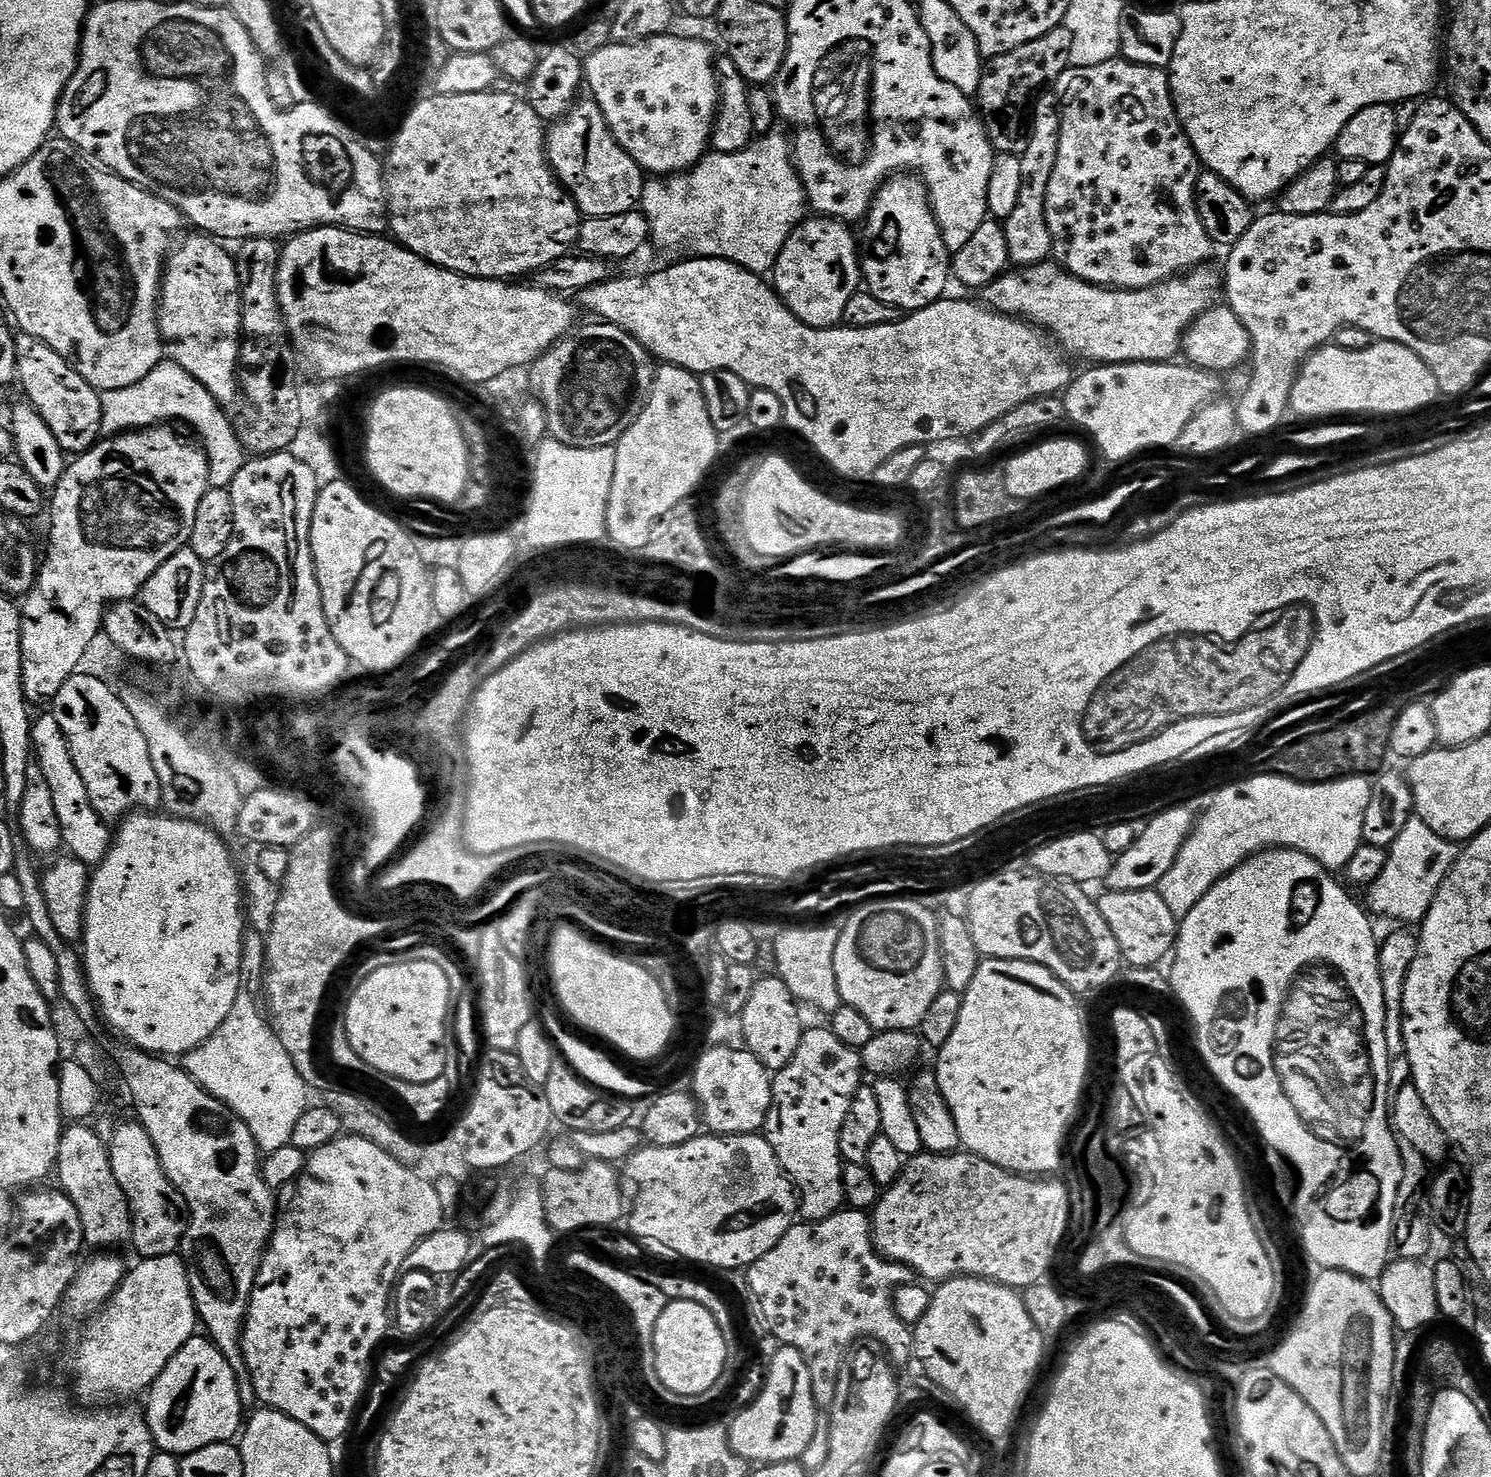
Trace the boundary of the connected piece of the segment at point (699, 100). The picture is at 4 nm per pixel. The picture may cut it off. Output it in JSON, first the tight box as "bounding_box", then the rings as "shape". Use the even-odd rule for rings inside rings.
{"bounding_box":[583,34,718,178],"shape":[[[665,34],[663,36],[651,36],[645,40],[635,40],[632,44],[621,44],[613,42],[607,44],[602,50],[590,54],[583,61],[584,65],[584,82],[591,99],[595,100],[598,110],[602,110],[602,118],[606,118],[606,126],[610,126],[612,137],[638,162],[638,166],[643,168],[645,173],[651,174],[656,178],[663,178],[678,172],[687,172],[709,151],[710,141],[712,138],[712,121],[714,113],[718,107],[718,81],[714,71],[714,55],[712,48],[704,40],[695,40],[692,36],[672,36]]]}

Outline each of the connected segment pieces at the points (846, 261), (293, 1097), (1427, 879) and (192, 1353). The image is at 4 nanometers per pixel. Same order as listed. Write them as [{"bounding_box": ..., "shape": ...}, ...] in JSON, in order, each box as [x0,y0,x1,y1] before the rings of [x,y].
[{"bounding_box":[774,215,862,328],"shape":[[[817,215],[816,220],[805,218],[792,231],[790,238],[786,238],[786,246],[782,246],[782,254],[778,254],[774,269],[774,287],[776,293],[784,301],[784,305],[791,310],[802,322],[815,328],[834,328],[843,321],[846,302],[862,284],[862,256],[858,251],[858,240],[852,237],[852,232],[843,220],[833,220],[829,217]]]},{"bounding_box":[182,994,310,1154],"shape":[[[248,994],[238,997],[230,1014],[226,1014],[226,1022],[209,1040],[183,1057],[182,1067],[250,1126],[250,1134],[254,1134],[256,1145],[264,1154],[291,1145],[294,1128],[310,1107],[308,1085],[298,1074],[290,1054],[286,1054],[286,1046],[278,1042],[261,1005],[259,1008]]]},{"bounding_box":[1369,816,1454,924],"shape":[[[1412,816],[1407,817],[1386,850],[1380,874],[1369,885],[1369,909],[1404,924],[1423,921],[1432,905],[1439,881],[1444,879],[1451,865],[1454,856],[1451,848],[1451,843],[1434,834],[1434,830],[1430,830],[1426,822]]]},{"bounding_box":[146,1334,246,1458],"shape":[[[200,1334],[190,1337],[186,1346],[182,1346],[182,1350],[178,1350],[178,1354],[170,1358],[166,1370],[158,1374],[146,1399],[146,1419],[152,1432],[153,1445],[159,1451],[171,1452],[177,1458],[194,1450],[202,1450],[202,1446],[229,1443],[241,1431],[242,1421],[246,1416],[246,1409],[238,1398],[238,1382],[230,1362],[226,1362],[226,1358],[217,1350],[211,1339]]]}]

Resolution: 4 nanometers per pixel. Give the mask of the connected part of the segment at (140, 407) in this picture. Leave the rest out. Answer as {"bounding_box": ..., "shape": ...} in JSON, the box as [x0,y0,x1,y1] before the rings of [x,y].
{"bounding_box":[100,358,246,488],"shape":[[[167,358],[161,360],[158,366],[154,366],[154,370],[150,370],[150,374],[146,374],[146,378],[142,378],[142,382],[134,382],[134,386],[122,386],[122,390],[101,392],[100,401],[102,402],[102,426],[100,427],[100,431],[105,437],[118,436],[121,432],[135,432],[142,428],[155,428],[157,426],[164,426],[169,422],[176,422],[172,420],[181,420],[182,423],[189,424],[189,426],[197,432],[195,435],[198,437],[199,443],[202,445],[204,451],[208,454],[208,482],[211,487],[228,488],[234,482],[234,474],[238,474],[238,470],[242,470],[242,466],[244,465],[244,461],[246,459],[246,449],[240,442],[239,431],[237,431],[237,429],[234,427],[234,424],[231,424],[231,422],[228,421],[228,416],[226,413],[224,413],[227,411],[225,411],[219,402],[213,398],[213,396],[210,394],[210,390],[206,390],[206,386],[202,386],[202,382],[198,382],[190,374],[186,374],[186,370],[182,370],[182,366],[178,366],[173,360]]]}

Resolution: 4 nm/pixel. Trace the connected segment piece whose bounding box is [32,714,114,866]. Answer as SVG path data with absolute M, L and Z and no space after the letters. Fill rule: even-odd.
M50 714L37 715L32 721L32 750L34 764L40 772L39 779L50 786L50 795L54 801L54 810L58 813L58 826L62 830L63 847L67 855L78 862L89 866L101 864L106 854L112 849L114 832L109 821L103 820L94 810L94 802L90 802L90 793L86 791L86 782L82 782L82 774L78 774L78 766L74 766L74 754L70 754L70 746L66 742L66 734L62 734L62 726L58 726L58 718Z

